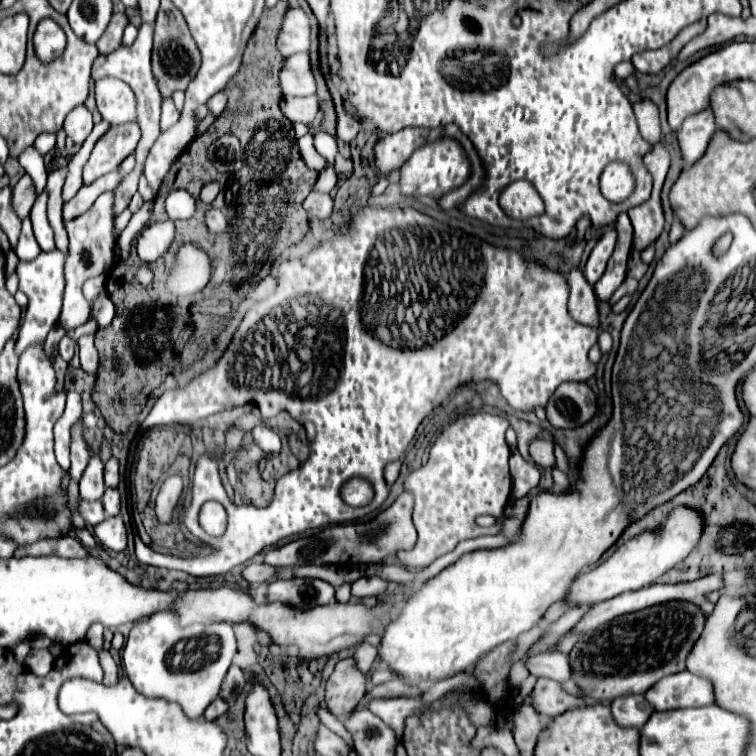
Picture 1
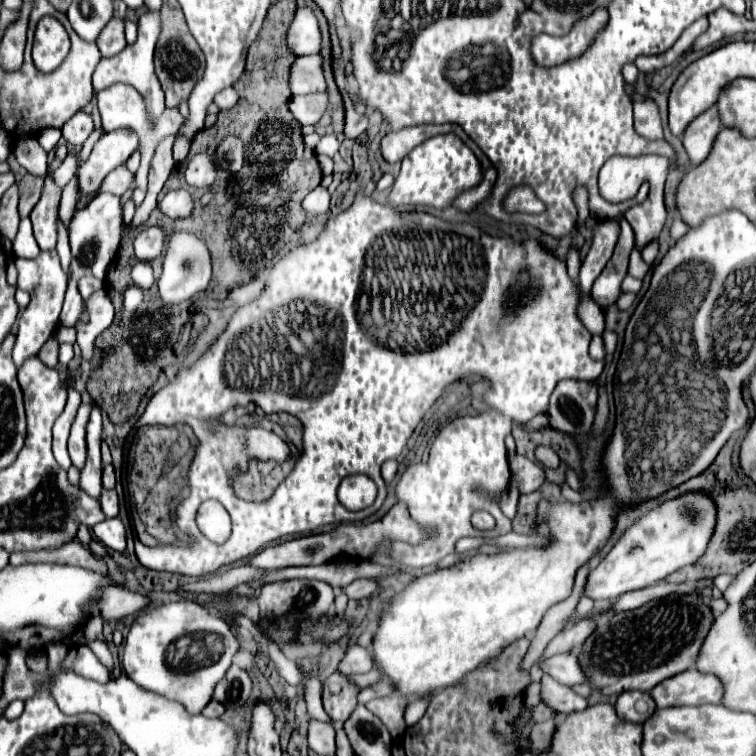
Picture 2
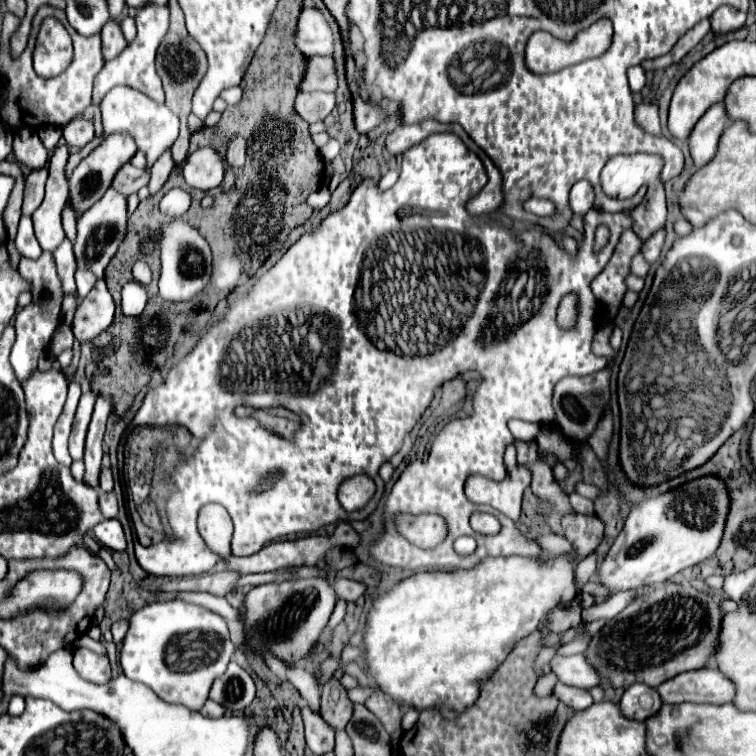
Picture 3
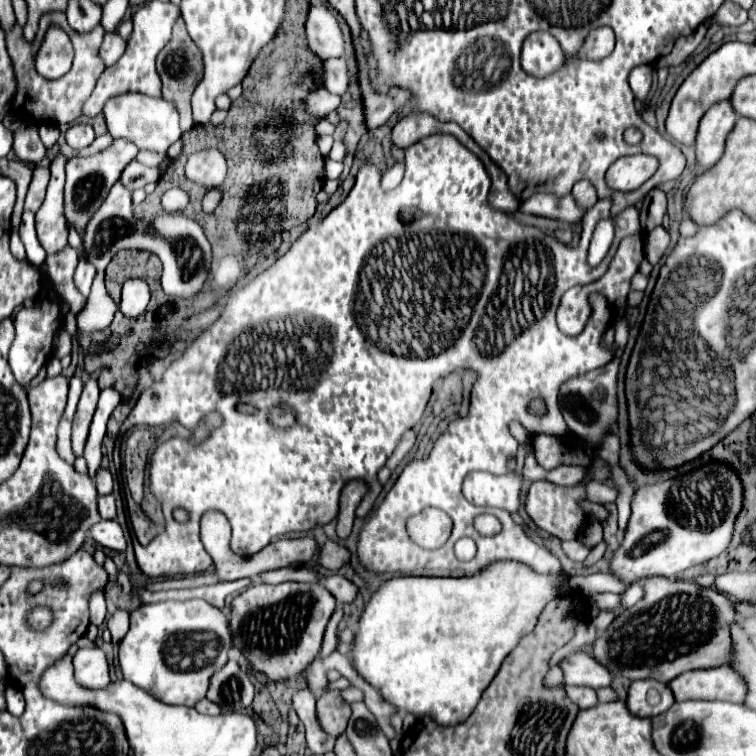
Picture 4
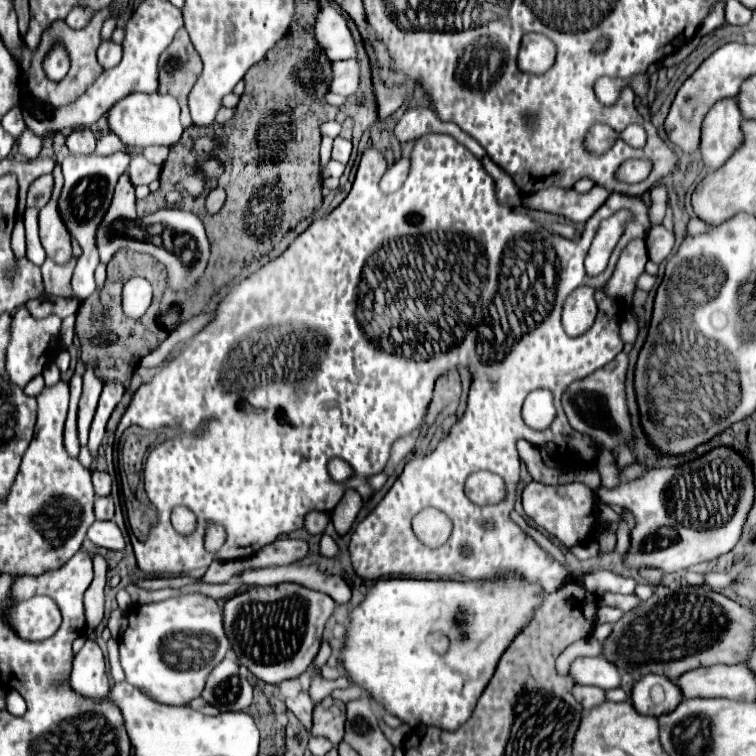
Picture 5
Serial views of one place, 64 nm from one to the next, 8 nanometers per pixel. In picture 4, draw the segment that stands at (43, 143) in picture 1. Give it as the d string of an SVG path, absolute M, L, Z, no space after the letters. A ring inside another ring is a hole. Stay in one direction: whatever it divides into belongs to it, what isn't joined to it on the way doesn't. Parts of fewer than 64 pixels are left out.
M40 124L38 130L40 130L40 138L46 148L52 148L60 138L60 128L54 124Z

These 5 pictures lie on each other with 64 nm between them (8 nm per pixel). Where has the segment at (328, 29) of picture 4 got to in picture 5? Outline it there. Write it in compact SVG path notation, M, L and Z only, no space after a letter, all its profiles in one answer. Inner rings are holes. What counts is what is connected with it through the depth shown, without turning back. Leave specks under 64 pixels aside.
M322 6L316 12L314 38L330 60L356 58L356 48L346 18L334 6Z

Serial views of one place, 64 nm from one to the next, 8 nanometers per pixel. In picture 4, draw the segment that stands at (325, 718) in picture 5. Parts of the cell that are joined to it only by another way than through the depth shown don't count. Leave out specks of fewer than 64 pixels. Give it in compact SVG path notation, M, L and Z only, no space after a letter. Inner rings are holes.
M326 690L316 702L318 720L322 730L330 736L340 736L346 730L350 718L350 704L340 696L340 690Z

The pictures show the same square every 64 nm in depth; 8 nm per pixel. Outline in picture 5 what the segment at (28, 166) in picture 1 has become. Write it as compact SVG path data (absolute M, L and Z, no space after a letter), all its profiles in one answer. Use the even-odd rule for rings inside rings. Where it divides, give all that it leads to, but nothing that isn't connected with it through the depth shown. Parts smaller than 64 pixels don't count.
M26 128L26 130L24 130L20 136L18 136L16 144L18 144L18 152L20 152L20 156L22 156L22 158L32 160L32 158L40 156L42 138L40 138L40 136L36 138L36 134L34 134L30 128Z

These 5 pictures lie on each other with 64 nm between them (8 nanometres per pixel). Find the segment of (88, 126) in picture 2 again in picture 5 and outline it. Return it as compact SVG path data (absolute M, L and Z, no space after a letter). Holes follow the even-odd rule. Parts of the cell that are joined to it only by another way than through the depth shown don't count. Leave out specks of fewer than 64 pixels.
M90 128L72 130L66 138L66 146L72 154L92 154L94 146L96 146L96 138Z

